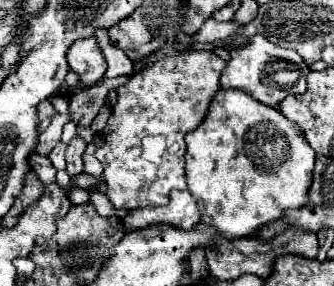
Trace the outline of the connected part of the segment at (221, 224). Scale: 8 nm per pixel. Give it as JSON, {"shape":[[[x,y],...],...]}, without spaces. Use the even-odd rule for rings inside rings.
{"shape":[[[220,88],[200,126],[186,136],[186,180],[198,202],[200,220],[230,240],[252,236],[260,226],[280,218],[286,208],[304,206],[312,170],[314,150],[300,126],[242,90]]]}

